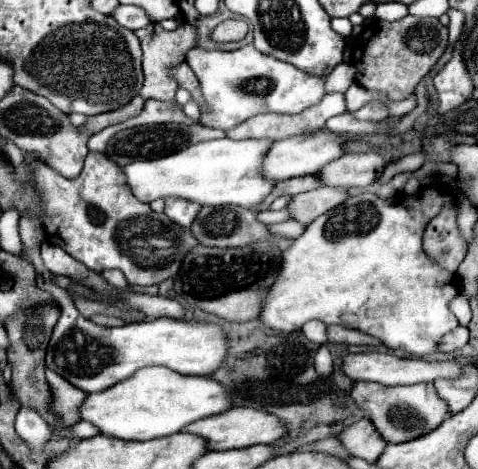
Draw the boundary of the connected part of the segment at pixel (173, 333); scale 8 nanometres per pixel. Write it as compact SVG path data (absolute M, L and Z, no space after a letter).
M33 215L19 219L19 233L23 247L27 249L29 261L35 265L37 287L47 291L61 307L61 319L57 321L45 365L55 373L63 375L71 385L83 389L85 393L95 393L107 389L125 377L131 377L141 367L163 365L181 375L211 375L217 365L225 359L227 341L219 325L199 323L199 321L175 321L175 319L145 319L135 323L125 323L123 327L99 327L85 319L73 305L71 295L53 283L53 275L43 271L43 261L39 257L39 245L45 241L45 233Z

